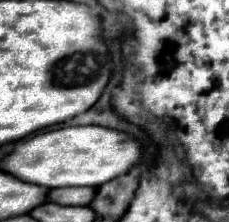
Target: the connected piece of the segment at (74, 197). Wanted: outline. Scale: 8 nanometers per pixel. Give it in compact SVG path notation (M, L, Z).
M54 188L48 194L48 202L58 202L64 206L90 204L90 200L94 200L94 188Z

